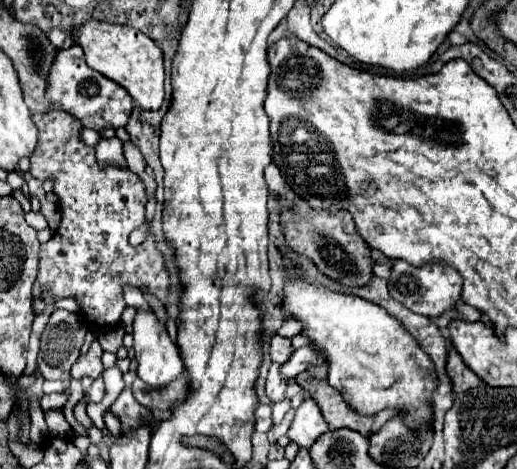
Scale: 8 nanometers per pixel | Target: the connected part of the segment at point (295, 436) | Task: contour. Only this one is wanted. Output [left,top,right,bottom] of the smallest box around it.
[288,397,328,447]

